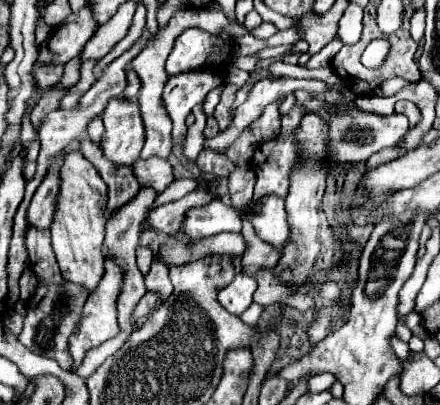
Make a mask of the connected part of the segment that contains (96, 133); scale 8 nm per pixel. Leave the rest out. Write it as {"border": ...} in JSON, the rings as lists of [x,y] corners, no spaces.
{"border":[[[100,115],[98,117],[95,117],[87,127],[87,132],[90,139],[99,148],[101,148],[102,145],[102,135],[104,131],[104,124]]]}

